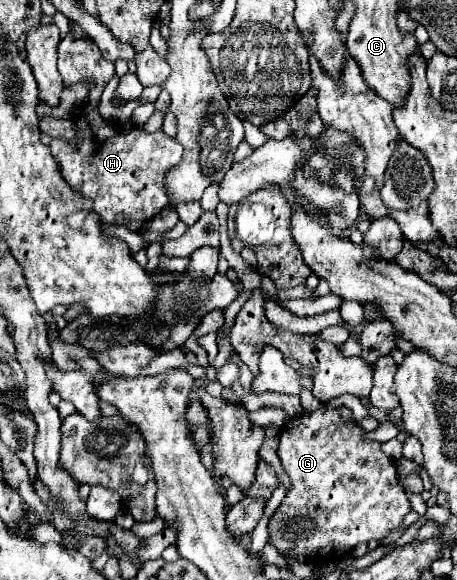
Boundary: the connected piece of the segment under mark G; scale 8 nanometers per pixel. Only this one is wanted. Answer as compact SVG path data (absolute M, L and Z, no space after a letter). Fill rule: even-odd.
M340 406L322 408L312 414L300 414L288 418L280 432L278 456L286 474L292 480L292 488L286 492L282 504L268 520L270 544L278 548L282 556L298 558L342 558L350 554L360 542L382 540L390 530L398 528L402 518L412 510L404 488L398 482L396 462L382 452L380 442L368 442L366 430L352 420L342 418Z

